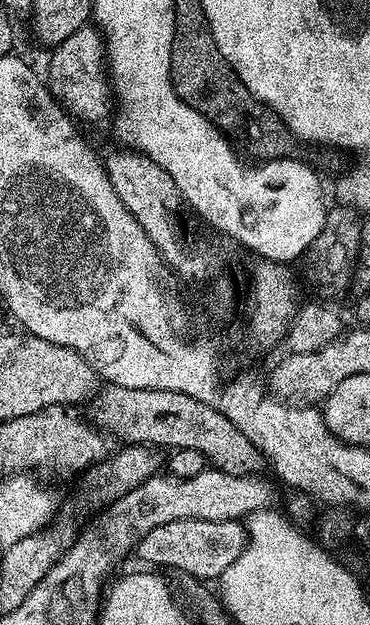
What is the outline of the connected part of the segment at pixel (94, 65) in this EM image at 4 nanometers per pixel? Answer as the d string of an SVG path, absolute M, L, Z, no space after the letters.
M94 36L87 42L87 50L79 40L65 41L50 51L51 63L45 70L45 81L51 95L72 119L99 122L113 110L113 87L107 68L107 47L102 37Z

